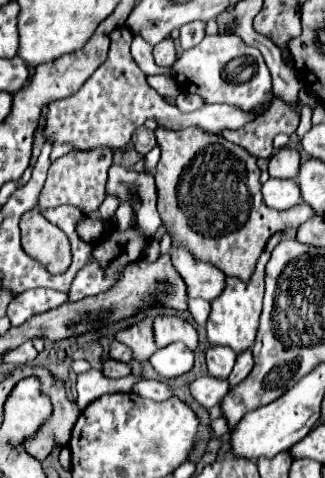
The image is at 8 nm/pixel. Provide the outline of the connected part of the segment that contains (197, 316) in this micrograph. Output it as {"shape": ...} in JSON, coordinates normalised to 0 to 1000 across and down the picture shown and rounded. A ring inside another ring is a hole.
{"shape":[[[578,626],[578,651],[603,676],[628,680],[646,659],[646,634],[628,626]]]}

